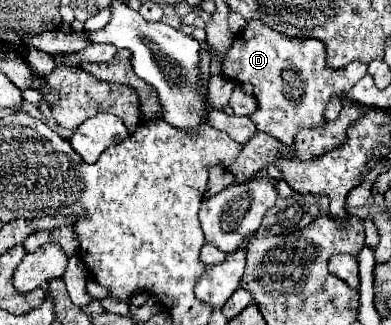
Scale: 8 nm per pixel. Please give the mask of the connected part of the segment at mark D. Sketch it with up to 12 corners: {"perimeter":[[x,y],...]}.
{"perimeter":[[250,20],[222,74],[250,82],[258,130],[292,144],[367,74],[318,38]]}

